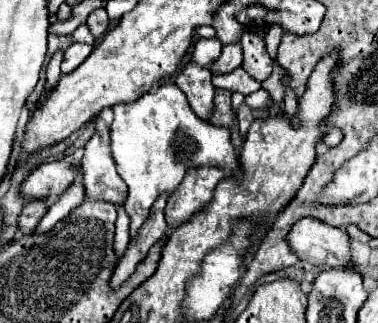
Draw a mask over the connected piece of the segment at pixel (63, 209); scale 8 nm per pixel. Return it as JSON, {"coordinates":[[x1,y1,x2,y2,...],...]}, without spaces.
{"coordinates":[[72,183,70,189,66,189,60,199,48,209,48,213,42,217,42,221,36,227,36,235,44,235,52,229,52,225,56,225,60,219,64,219,72,209,76,209,76,205,80,205,84,201,84,187,80,183]]}

